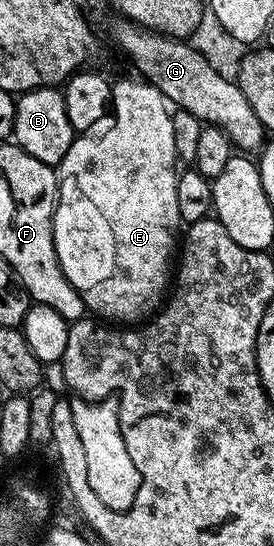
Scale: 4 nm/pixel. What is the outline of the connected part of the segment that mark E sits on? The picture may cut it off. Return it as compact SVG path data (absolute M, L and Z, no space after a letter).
M141 78L115 83L110 93L110 108L110 129L103 136L75 135L68 154L64 154L61 164L57 165L56 171L61 177L57 200L90 200L106 220L112 244L108 244L104 252L112 252L112 268L104 280L96 282L94 286L86 286L81 292L82 301L95 317L130 326L157 313L172 284L172 269L176 264L176 237L180 232L176 202L180 161L176 138L172 138L172 112L166 97L160 94L160 90L156 90L156 86L147 84Z

